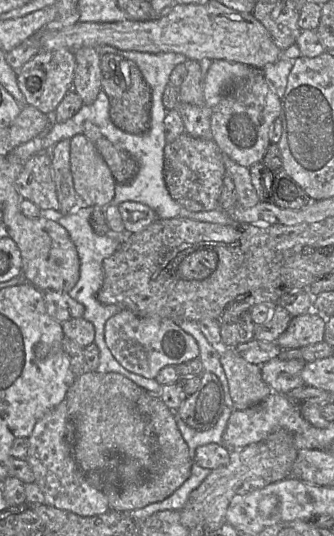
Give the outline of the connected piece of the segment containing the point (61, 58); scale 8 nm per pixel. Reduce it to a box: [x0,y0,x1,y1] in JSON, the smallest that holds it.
[17,50,76,115]

